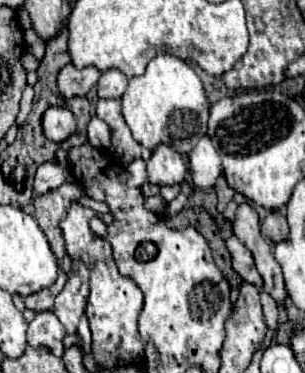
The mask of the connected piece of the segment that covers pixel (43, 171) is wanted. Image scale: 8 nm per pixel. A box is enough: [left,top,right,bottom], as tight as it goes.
[34,162,66,194]

